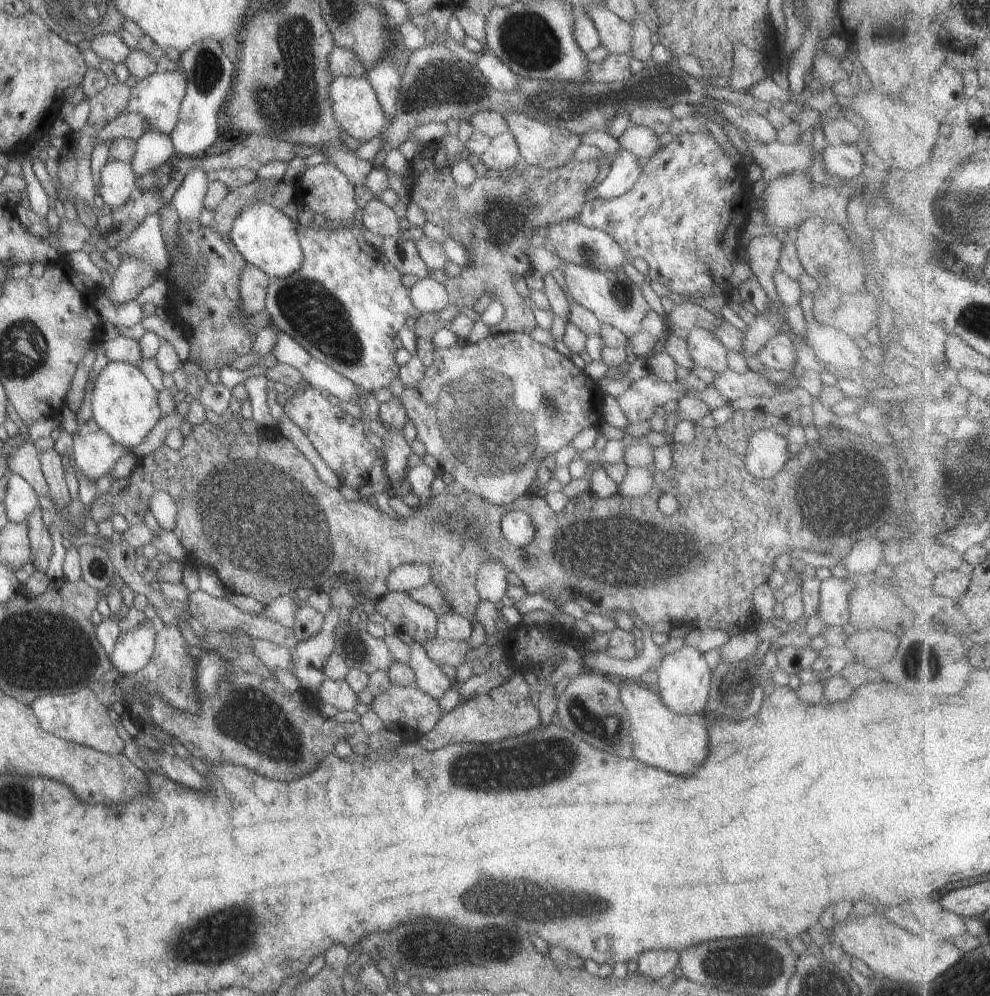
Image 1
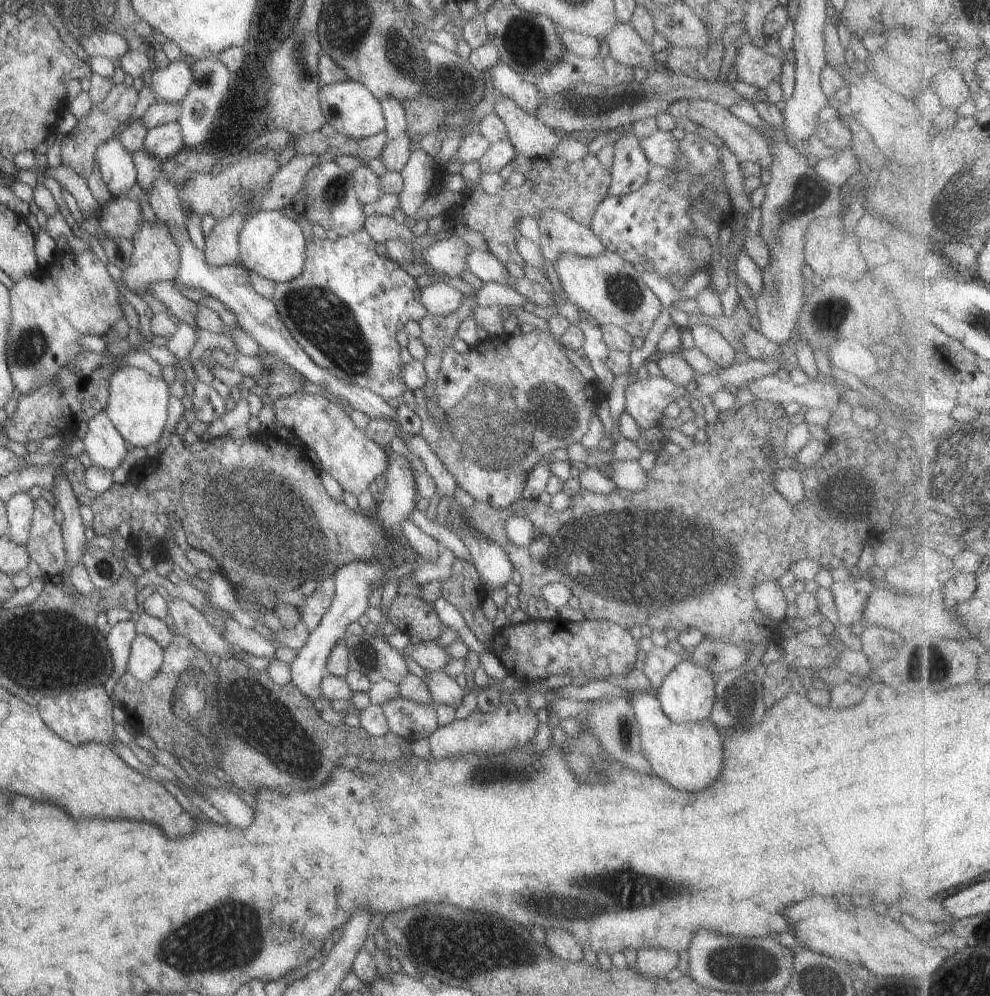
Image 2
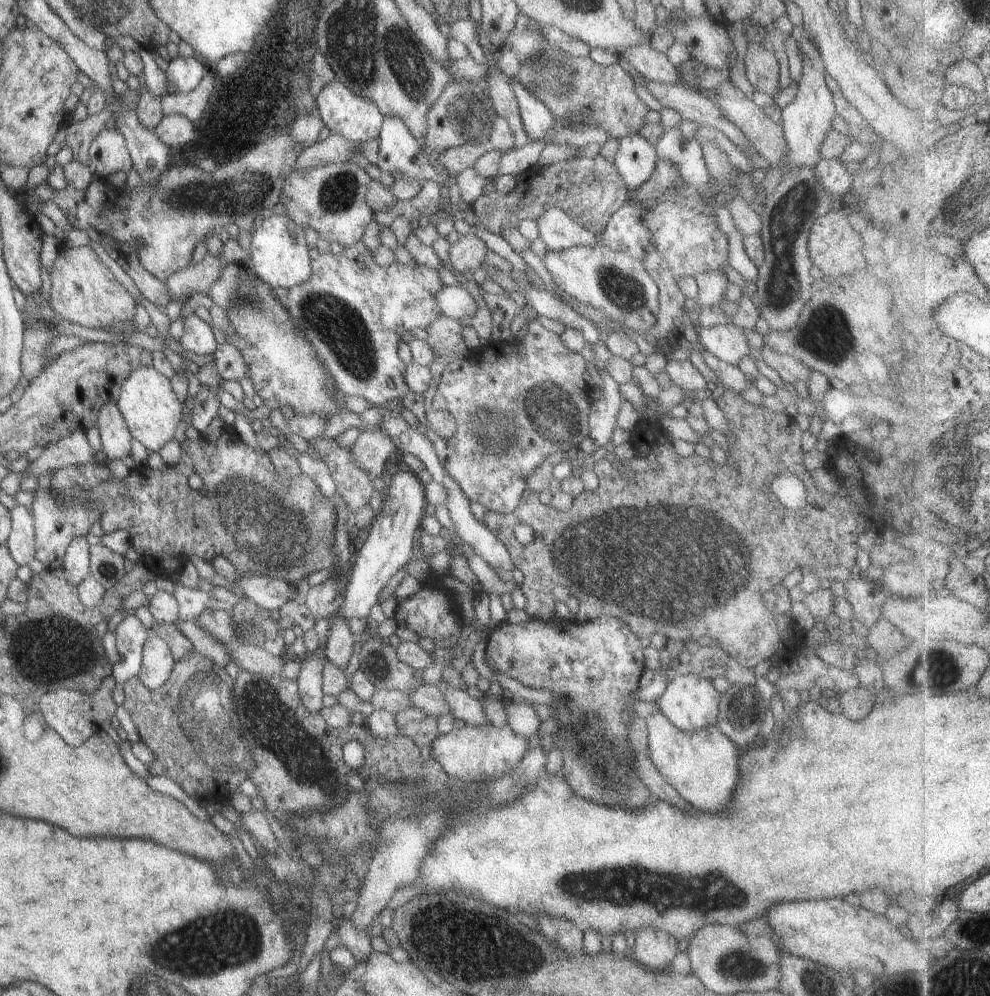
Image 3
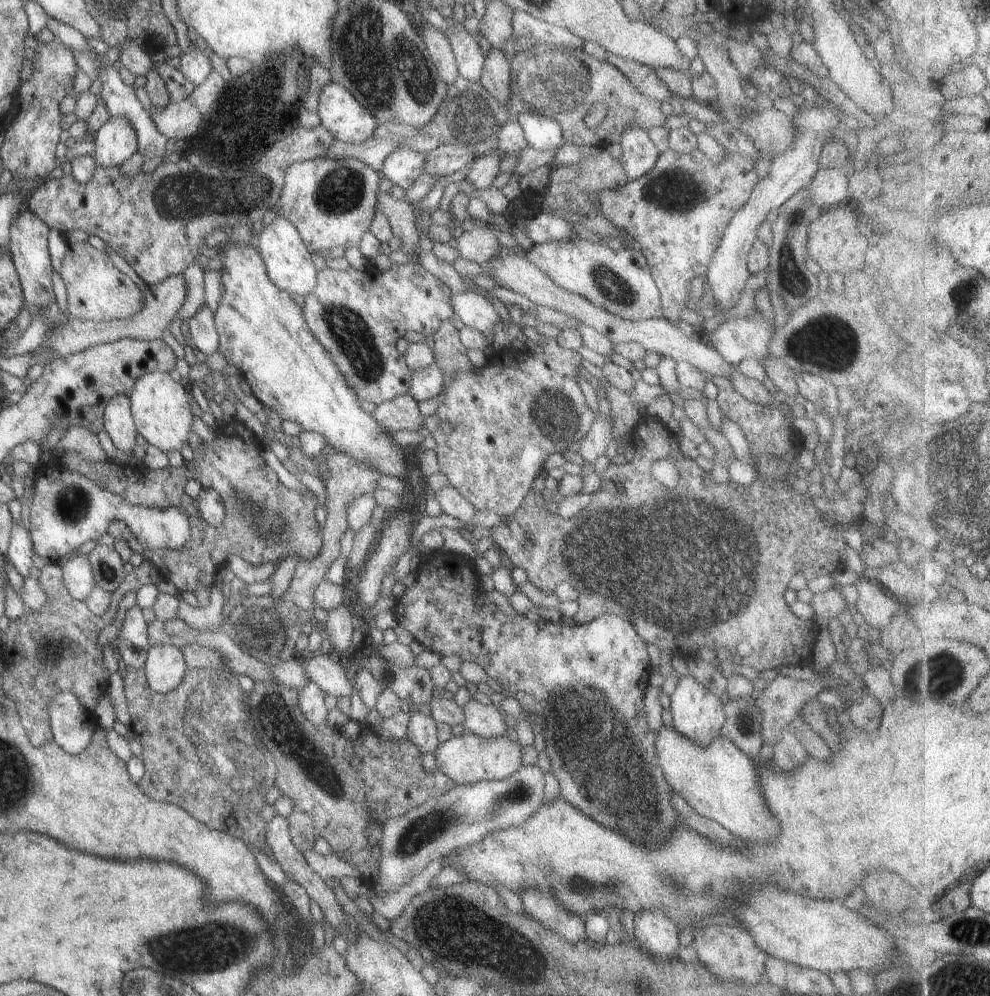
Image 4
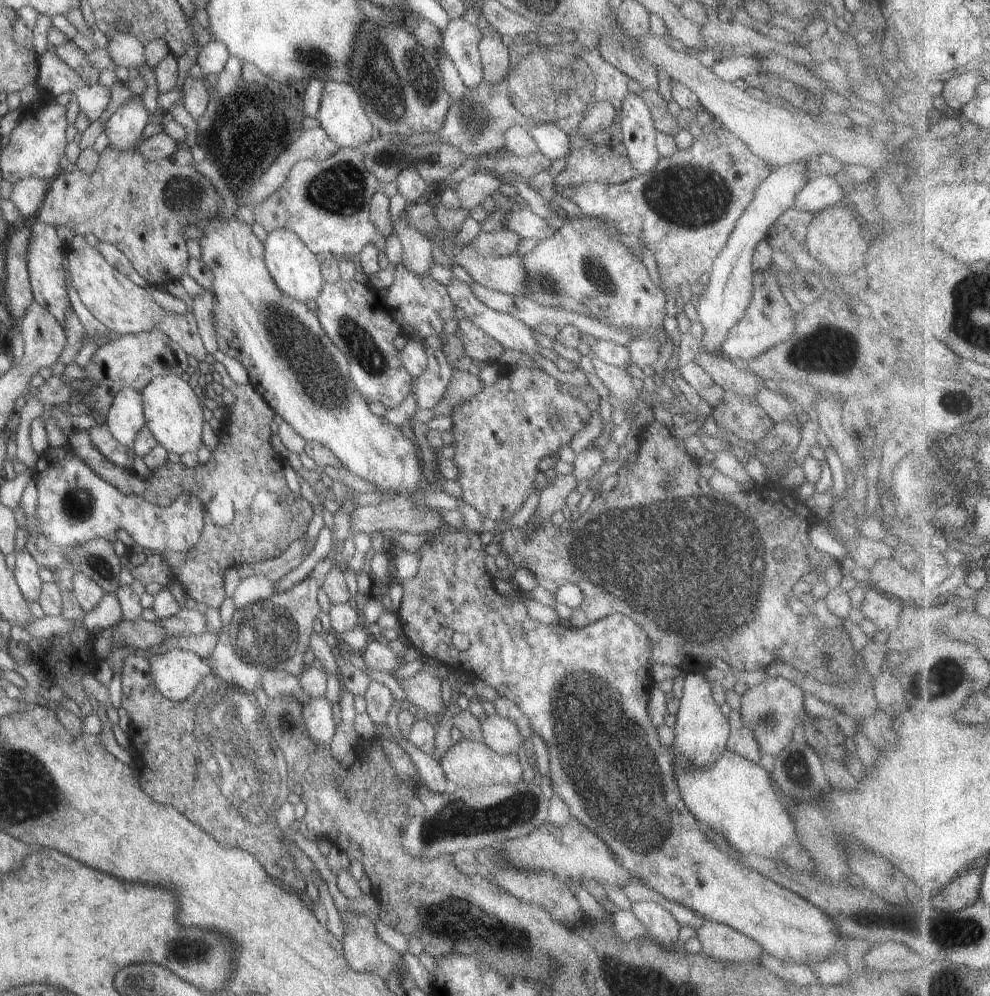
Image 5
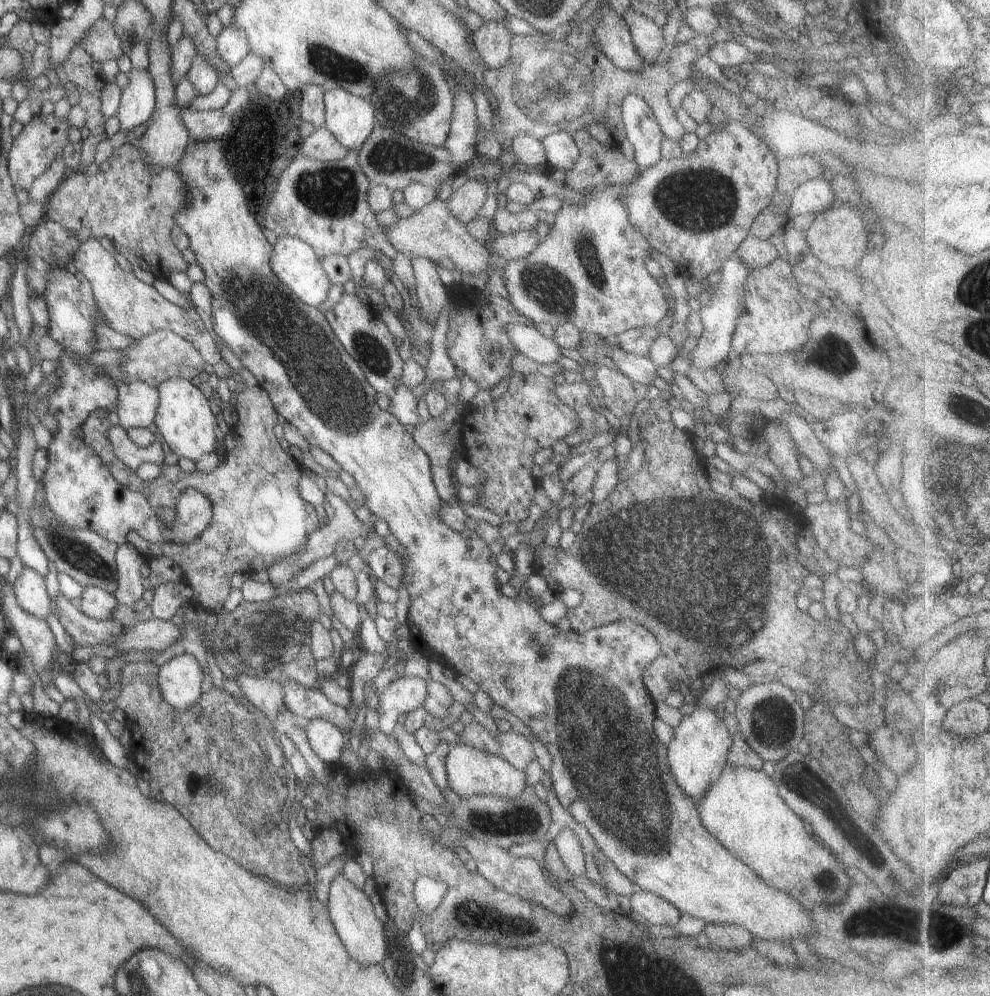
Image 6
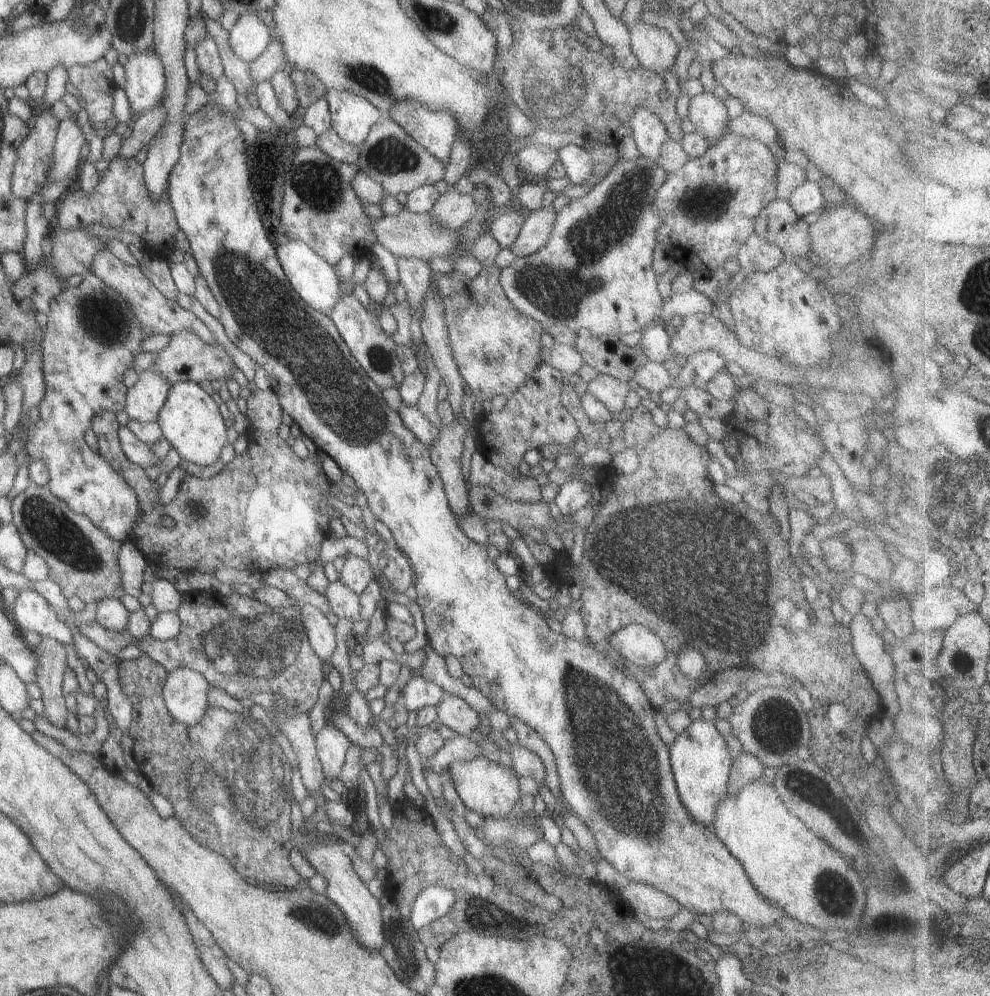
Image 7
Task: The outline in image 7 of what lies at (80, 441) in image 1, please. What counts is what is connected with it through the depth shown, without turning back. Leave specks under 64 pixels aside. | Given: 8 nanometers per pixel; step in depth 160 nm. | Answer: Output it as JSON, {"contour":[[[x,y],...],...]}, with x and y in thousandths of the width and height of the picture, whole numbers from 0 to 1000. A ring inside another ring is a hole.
{"contour":[[[155,371],[139,373],[136,385],[126,392],[124,413],[138,424],[158,423],[159,414],[167,405],[173,386]]]}

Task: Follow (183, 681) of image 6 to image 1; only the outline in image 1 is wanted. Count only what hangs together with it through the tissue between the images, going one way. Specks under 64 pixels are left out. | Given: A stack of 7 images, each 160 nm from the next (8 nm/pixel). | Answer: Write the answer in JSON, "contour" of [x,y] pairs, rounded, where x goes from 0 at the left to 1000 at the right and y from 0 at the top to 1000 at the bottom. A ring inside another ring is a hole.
{"contour":[[[147,620],[141,628],[121,635],[114,653],[108,658],[115,673],[132,679],[141,674],[153,661],[157,636]]]}

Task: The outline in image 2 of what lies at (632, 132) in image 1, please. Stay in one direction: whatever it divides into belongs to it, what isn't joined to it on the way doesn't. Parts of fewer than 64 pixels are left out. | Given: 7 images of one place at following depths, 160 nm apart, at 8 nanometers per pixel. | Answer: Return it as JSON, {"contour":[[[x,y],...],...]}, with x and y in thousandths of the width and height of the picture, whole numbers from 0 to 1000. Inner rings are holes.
{"contour":[[[663,131],[656,137],[644,139],[644,148],[659,166],[679,170],[685,160],[685,141],[676,132]]]}

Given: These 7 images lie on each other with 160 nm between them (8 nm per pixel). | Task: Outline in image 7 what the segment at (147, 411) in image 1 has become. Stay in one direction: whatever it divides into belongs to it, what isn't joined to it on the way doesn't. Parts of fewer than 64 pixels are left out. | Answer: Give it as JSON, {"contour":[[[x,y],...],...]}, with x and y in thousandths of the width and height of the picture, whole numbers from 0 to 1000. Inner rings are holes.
{"contour":[[[182,383],[173,386],[157,424],[164,440],[181,456],[184,463],[202,468],[213,467],[219,463],[223,450],[228,446],[228,430],[220,409],[199,385]]]}

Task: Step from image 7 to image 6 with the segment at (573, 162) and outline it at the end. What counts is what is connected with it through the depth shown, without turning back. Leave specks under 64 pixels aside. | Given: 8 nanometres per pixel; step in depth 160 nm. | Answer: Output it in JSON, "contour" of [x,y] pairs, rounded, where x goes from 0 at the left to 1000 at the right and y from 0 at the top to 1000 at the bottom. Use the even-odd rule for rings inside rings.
{"contour":[[[570,132],[551,137],[544,141],[544,145],[548,149],[552,163],[561,170],[575,171],[584,157],[584,150],[577,136]]]}

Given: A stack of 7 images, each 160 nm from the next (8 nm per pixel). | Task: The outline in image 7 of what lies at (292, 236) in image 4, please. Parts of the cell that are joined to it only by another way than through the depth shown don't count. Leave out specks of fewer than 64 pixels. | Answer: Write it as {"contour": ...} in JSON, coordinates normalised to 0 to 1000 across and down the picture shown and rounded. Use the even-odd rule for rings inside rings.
{"contour":[[[292,240],[292,243],[284,247],[278,246],[277,257],[280,265],[284,267],[286,275],[295,291],[302,300],[313,310],[323,315],[332,316],[334,309],[343,301],[342,281],[336,273],[336,268],[328,264],[320,255],[317,255],[310,245],[302,241]]]}

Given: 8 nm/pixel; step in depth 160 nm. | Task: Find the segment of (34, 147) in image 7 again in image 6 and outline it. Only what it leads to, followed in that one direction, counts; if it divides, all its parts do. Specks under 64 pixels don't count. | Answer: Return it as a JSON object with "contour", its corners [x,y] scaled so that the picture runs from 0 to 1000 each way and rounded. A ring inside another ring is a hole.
{"contour":[[[37,114],[33,116],[27,124],[23,126],[21,133],[15,137],[11,148],[7,153],[7,175],[13,190],[19,189],[27,191],[37,177],[40,177],[58,157],[62,157],[64,149],[69,144],[70,127],[66,116],[58,118],[54,114]]]}

